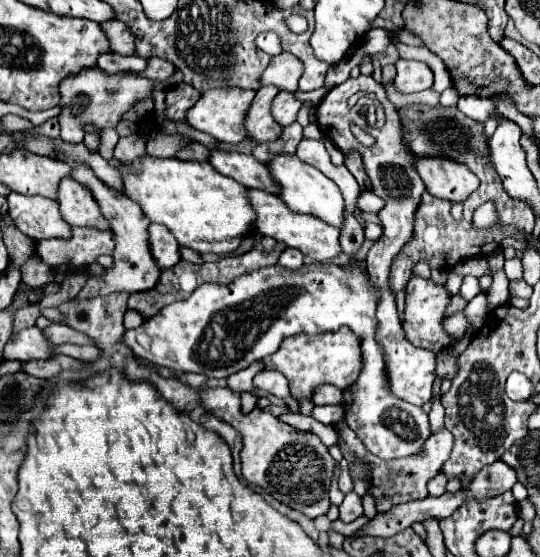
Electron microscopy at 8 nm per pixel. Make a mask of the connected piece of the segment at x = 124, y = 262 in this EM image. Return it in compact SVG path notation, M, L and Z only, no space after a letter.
M73 167L73 179L85 183L87 189L91 189L91 193L95 195L95 199L103 211L103 217L109 219L111 231L115 235L113 265L109 269L105 269L103 275L89 277L87 285L81 289L77 299L89 299L95 295L111 295L111 293L119 293L119 291L139 293L139 291L149 291L151 287L155 287L159 281L159 275L161 275L161 267L155 263L155 259L151 255L151 245L149 245L149 235L147 235L147 227L151 221L147 219L143 209L137 203L133 203L129 197L117 193L115 189L107 187L105 183L99 183L99 179L95 179L95 175L91 173L89 167Z

